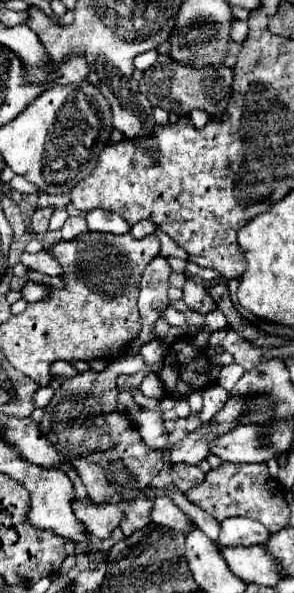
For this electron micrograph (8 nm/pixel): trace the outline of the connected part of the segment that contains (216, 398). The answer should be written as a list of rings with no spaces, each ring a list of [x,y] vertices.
[[[212,385],[203,392],[203,408],[199,418],[203,423],[209,422],[224,406],[228,397],[227,391],[220,385]]]

